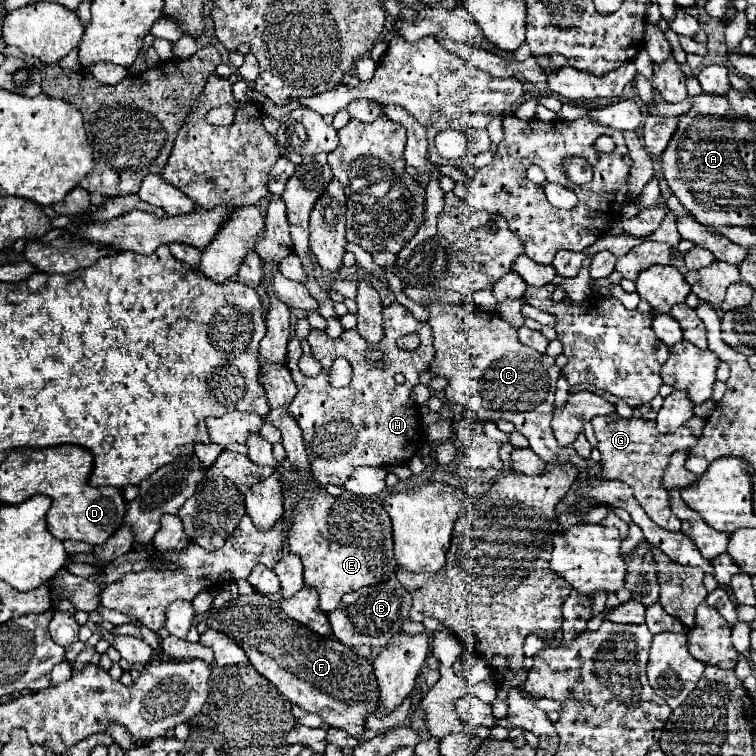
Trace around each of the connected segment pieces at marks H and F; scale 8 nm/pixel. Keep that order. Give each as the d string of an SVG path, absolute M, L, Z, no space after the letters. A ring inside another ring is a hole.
M394 302L392 306L384 308L382 310L382 316L384 316L384 340L378 344L378 346L372 346L368 344L356 330L346 330L342 334L342 338L338 340L330 340L326 336L326 332L318 332L318 330L310 330L306 342L312 350L312 356L320 362L322 370L318 376L304 376L298 368L298 360L302 356L302 342L298 338L292 338L288 342L288 368L292 372L292 378L298 386L298 394L294 398L294 402L290 404L290 416L298 422L298 426L302 428L304 432L304 444L306 444L306 452L308 452L308 462L310 462L310 470L312 470L312 476L314 480L320 484L320 486L326 486L326 484L336 484L336 486L342 486L344 480L348 480L348 476L352 474L352 470L360 468L360 466L400 466L400 464L408 464L408 460L412 456L416 456L416 452L420 450L420 446L424 444L424 428L420 426L420 414L418 414L418 408L414 404L414 400L410 398L410 392L412 388L418 384L418 378L422 372L428 370L428 362L434 358L434 346L432 346L432 332L428 328L426 322L420 322L412 316L412 312L408 308L404 308L402 304ZM406 334L418 334L422 344L418 350L412 350L412 352L406 352L406 350L400 350L396 346L398 338L406 336ZM366 350L382 350L384 352L384 358L382 362L386 364L386 368L374 368L372 366L372 360L366 358ZM342 356L346 358L350 364L352 364L352 380L348 386L344 388L332 388L328 384L328 376L330 376L330 366L332 362ZM396 374L402 374L406 378L404 384L396 384L394 376Z
M250 594L212 608L206 616L208 628L224 632L244 648L254 670L270 680L292 704L318 714L332 728L342 728L358 738L364 732L364 716L372 714L378 700L378 684L372 664L356 656L338 640L318 636L288 618L278 606L280 594Z

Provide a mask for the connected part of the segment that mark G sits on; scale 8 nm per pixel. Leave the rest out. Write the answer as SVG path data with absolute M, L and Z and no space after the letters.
M596 416L592 418L592 426L598 438L598 450L602 454L602 470L608 480L620 480L628 484L638 504L646 510L646 514L662 528L670 532L680 532L680 520L670 510L668 492L662 486L662 472L670 462L670 454L674 450L686 450L696 444L696 438L688 428L678 428L672 434L660 434L656 422L648 422L642 418L618 418L612 416Z

